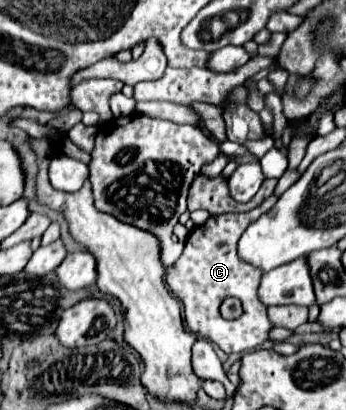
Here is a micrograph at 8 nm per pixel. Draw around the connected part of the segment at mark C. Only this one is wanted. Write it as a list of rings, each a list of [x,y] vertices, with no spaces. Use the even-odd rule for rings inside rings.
[[[276,195],[268,197],[260,207],[248,213],[222,213],[212,215],[204,225],[196,227],[184,245],[180,259],[166,269],[166,283],[172,293],[182,301],[186,311],[186,325],[192,333],[216,343],[224,353],[242,353],[254,349],[270,339],[272,325],[266,317],[266,305],[258,299],[258,285],[262,277],[262,269],[254,269],[246,265],[236,251],[236,243],[246,227],[256,221],[260,215],[270,211],[270,207],[278,201]],[[234,295],[244,303],[244,315],[236,321],[222,321],[220,301],[224,297]]]

